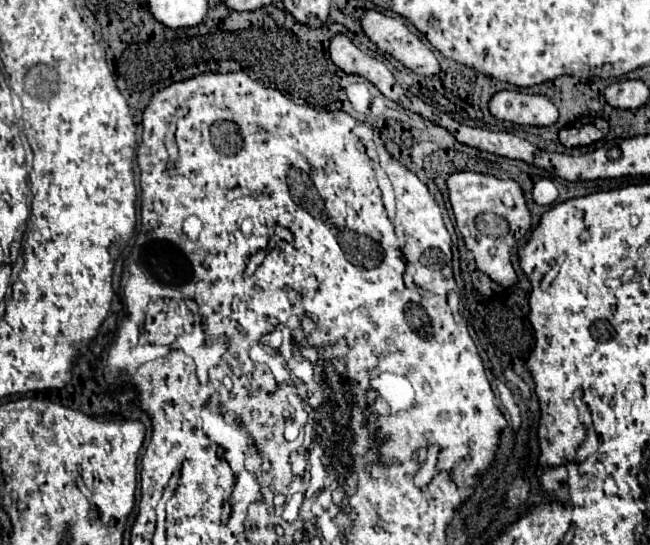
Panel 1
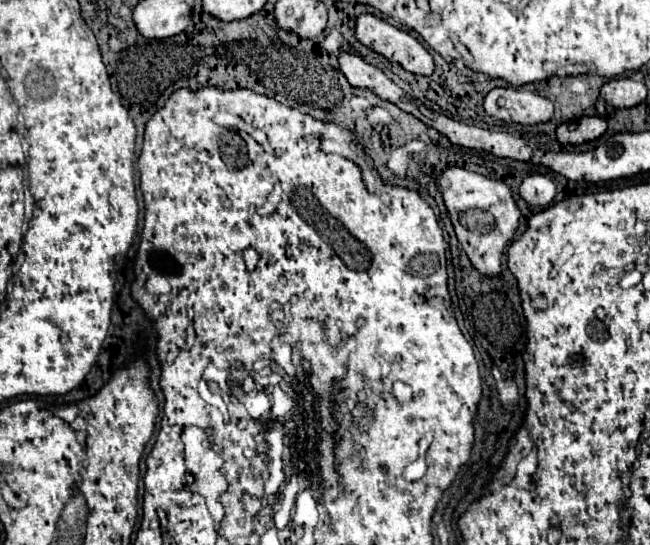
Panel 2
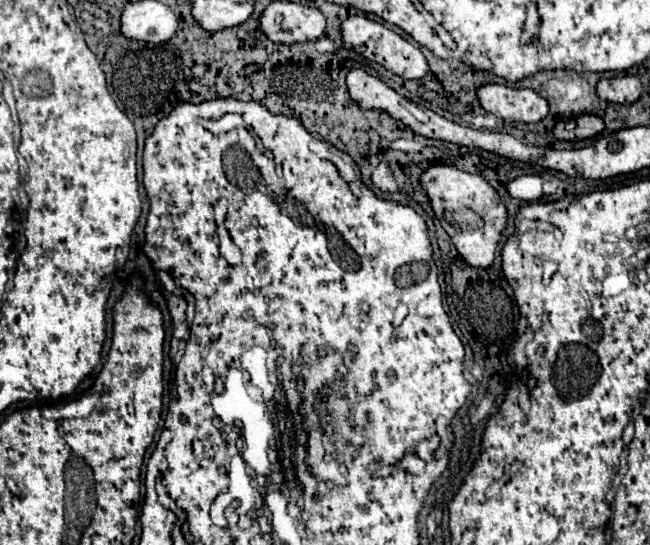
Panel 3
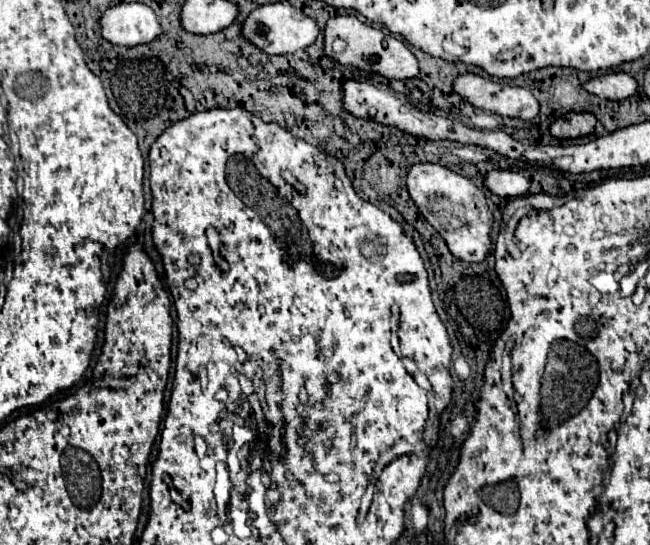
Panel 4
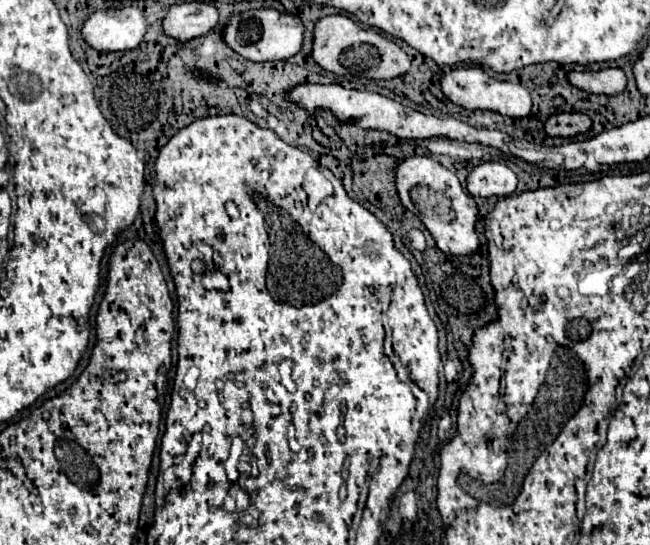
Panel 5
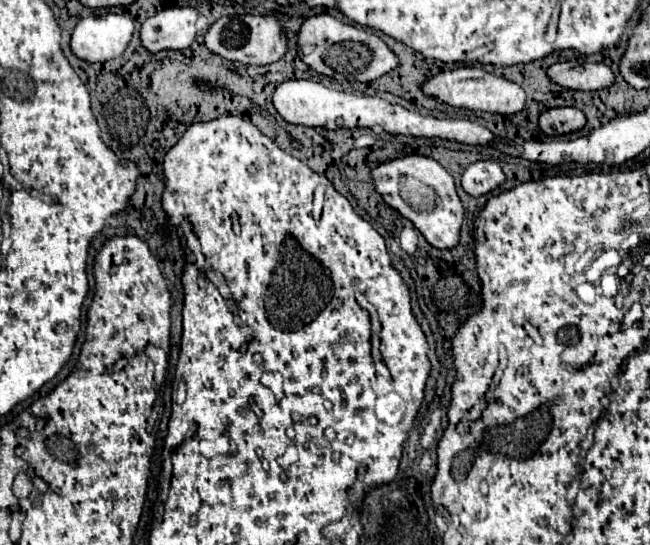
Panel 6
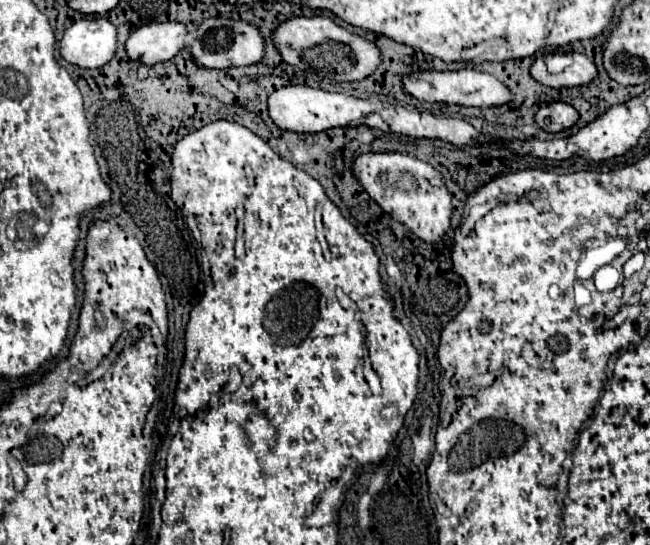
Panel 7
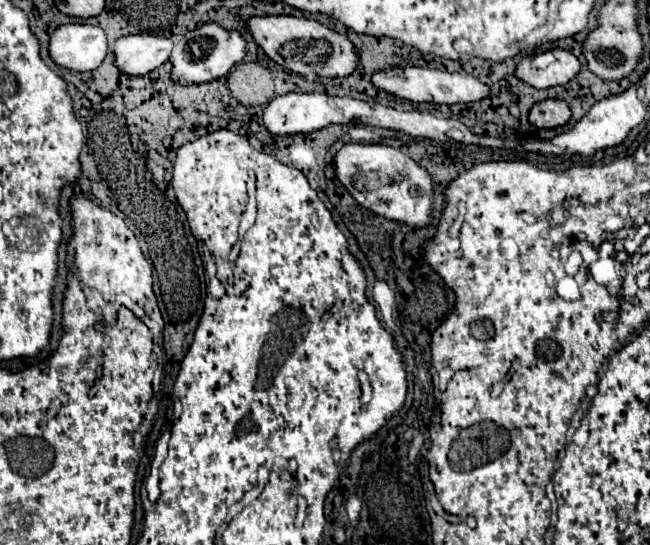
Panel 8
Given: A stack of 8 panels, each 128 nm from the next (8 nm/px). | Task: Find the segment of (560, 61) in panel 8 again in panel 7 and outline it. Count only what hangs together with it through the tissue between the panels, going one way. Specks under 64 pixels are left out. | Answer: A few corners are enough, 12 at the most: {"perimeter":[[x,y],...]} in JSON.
{"perimeter":[[584,54],[558,74],[546,72],[542,58],[530,76],[548,88],[582,86],[596,78],[596,66]]}

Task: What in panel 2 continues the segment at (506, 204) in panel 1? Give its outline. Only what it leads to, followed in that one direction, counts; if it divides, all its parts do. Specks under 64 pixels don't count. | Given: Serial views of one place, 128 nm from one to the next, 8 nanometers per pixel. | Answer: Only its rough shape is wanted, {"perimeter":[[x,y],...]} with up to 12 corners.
{"perimeter":[[464,168],[436,178],[458,242],[498,276],[520,210],[510,186]]}

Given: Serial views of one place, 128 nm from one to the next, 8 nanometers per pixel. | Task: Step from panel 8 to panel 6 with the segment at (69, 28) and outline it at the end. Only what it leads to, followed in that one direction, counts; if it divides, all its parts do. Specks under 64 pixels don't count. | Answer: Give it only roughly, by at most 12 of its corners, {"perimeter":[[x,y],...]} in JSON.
{"perimeter":[[128,14],[82,18],[70,38],[86,62],[118,58],[134,32]]}

